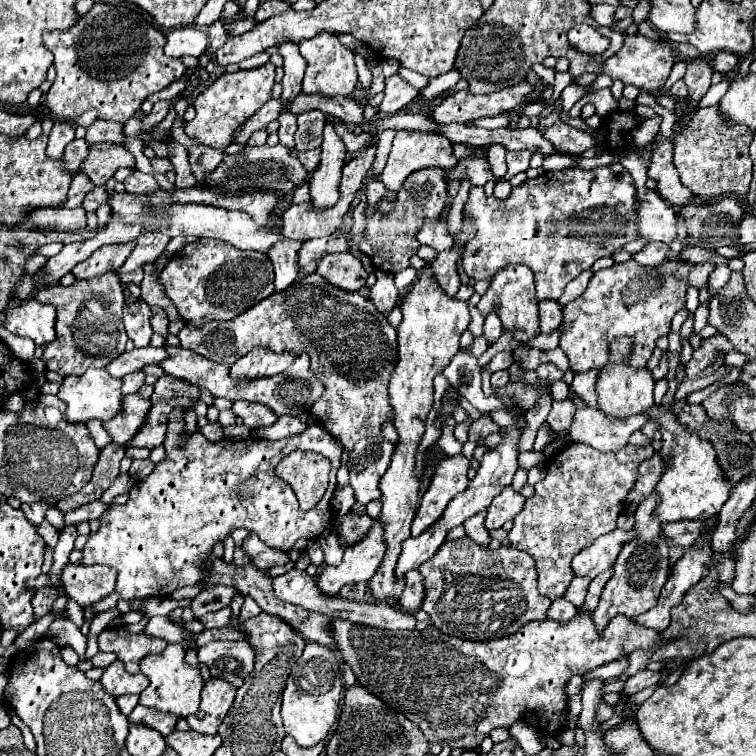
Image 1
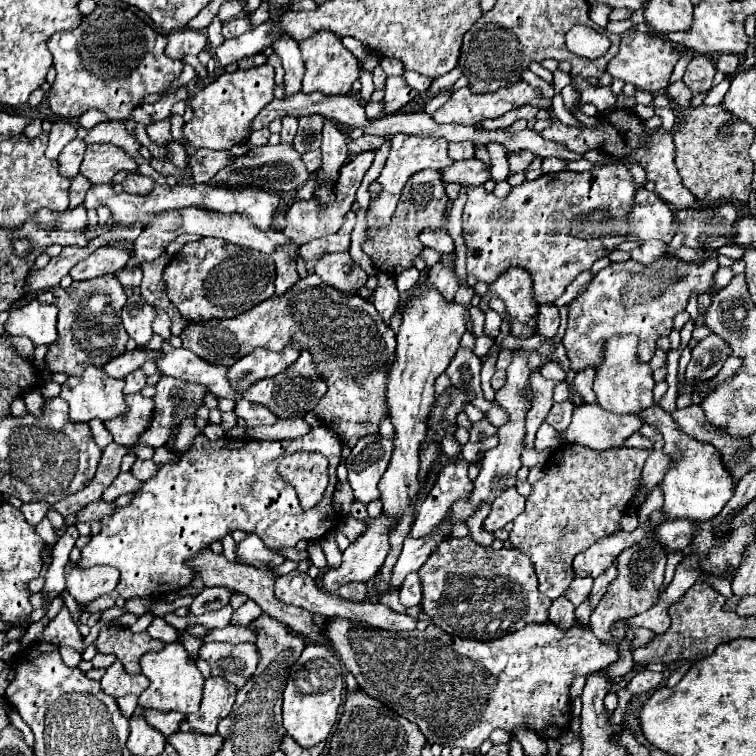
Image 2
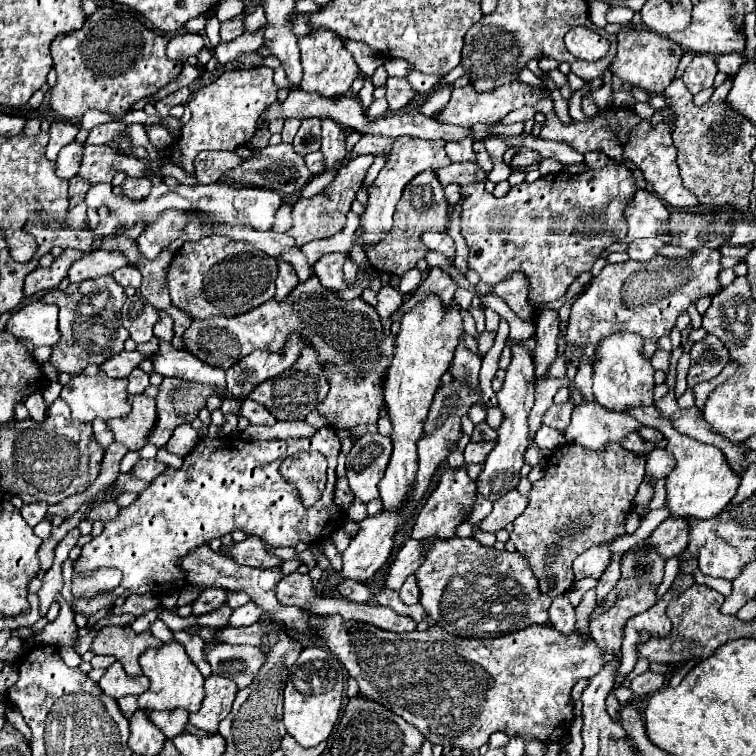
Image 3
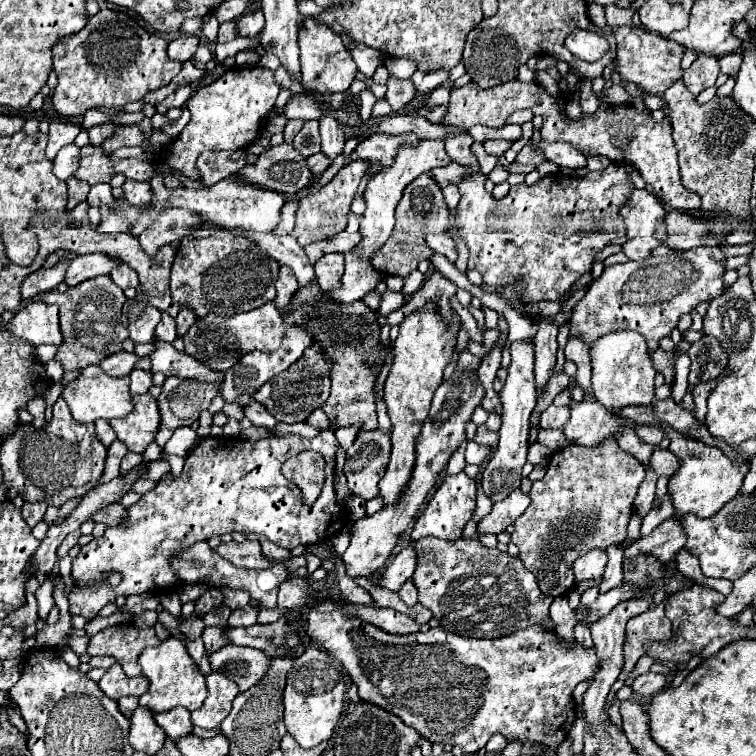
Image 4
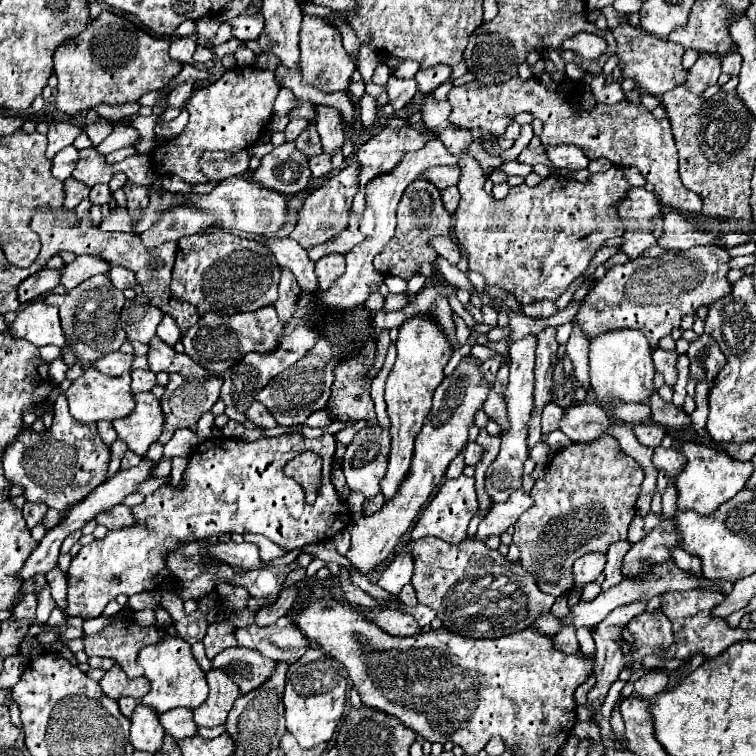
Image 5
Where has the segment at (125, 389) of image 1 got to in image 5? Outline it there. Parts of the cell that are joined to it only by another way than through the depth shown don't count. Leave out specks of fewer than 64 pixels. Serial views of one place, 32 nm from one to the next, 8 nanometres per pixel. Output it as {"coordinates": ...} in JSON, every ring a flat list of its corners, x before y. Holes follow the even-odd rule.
{"coordinates":[[132,370,132,392,148,392,156,386,156,374,152,370]]}

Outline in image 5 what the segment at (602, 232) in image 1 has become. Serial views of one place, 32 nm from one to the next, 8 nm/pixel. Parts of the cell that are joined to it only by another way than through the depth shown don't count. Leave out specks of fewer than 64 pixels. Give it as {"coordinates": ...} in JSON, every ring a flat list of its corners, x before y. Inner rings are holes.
{"coordinates":[[434,94,426,96,426,102,422,106,424,126,428,128,428,118,430,118,430,130,438,134,438,138,446,144,450,154,460,158,458,166,462,174,458,180,458,190,462,194,462,200,458,210,454,212,456,218,454,232,458,242,468,252,470,270,480,272,486,278,488,286,500,286,506,292,512,292,522,306,538,300,556,300,580,274,584,274,596,250,600,250,608,238,620,237,624,232,616,212,616,202,622,200,630,188,630,184,624,178,624,170,612,166,602,174,592,174,590,180,584,184,576,180,566,180,564,176,558,174,556,176,550,174,536,188,528,188,526,184,520,184,510,188,504,200,494,200,490,194,484,192,484,184,480,178,480,164,464,152,472,144,472,134,468,130,452,126,448,120,450,112,452,110,448,102,436,100]]}

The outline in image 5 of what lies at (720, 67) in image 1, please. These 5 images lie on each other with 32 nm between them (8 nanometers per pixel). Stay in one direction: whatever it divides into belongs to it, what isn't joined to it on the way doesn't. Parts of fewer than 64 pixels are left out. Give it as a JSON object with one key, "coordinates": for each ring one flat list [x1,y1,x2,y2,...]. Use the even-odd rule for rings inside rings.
{"coordinates":[[728,52,722,56,722,72,730,76,738,76,742,66,742,56,738,52]]}

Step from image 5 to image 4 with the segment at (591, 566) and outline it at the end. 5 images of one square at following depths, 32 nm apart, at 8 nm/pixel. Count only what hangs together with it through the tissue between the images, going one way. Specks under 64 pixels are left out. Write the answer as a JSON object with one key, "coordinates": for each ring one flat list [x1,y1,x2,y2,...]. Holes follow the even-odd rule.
{"coordinates":[[590,550,584,556,576,558,574,568,572,568,574,576,576,576,576,582,600,578,604,574,606,562,608,562,608,556,606,556,604,550]]}

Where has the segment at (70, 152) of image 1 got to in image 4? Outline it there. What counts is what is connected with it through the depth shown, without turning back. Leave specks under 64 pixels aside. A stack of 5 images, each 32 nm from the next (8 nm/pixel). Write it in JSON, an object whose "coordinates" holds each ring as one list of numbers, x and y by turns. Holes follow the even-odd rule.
{"coordinates":[[76,144,64,146,54,160,54,176,60,180,68,180,78,168,78,158,80,158,80,148]]}

